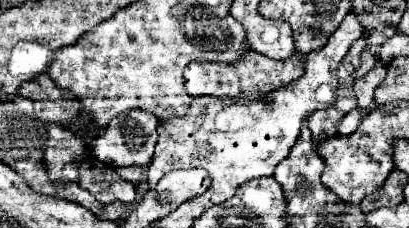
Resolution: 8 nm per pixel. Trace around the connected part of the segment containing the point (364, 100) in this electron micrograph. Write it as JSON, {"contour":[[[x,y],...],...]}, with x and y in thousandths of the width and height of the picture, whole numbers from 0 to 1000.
{"contour":[[[919,272],[919,289],[885,342],[875,342],[866,360],[866,412],[870,412],[870,439],[875,439],[875,465],[880,482],[890,474],[905,474],[910,465],[910,412],[914,412],[914,386],[939,351],[944,333],[944,289],[934,272]]]}

